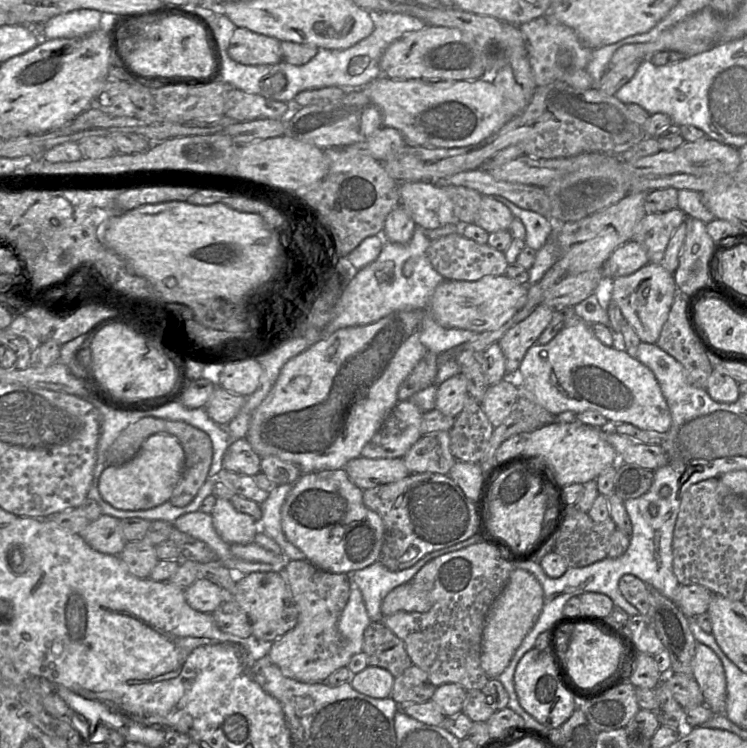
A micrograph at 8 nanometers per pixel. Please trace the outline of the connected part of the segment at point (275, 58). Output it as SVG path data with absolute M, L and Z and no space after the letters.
M236 27L229 42L230 58L243 65L277 64L283 60L281 41Z

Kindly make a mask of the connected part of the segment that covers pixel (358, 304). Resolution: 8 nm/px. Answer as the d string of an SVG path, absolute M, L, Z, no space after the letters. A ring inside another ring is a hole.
M417 227L413 233L411 240L405 244L399 244L386 241L379 256L375 261L364 268L354 272L349 284L344 289L342 295L332 309L332 318L323 329L323 338L329 337L339 329L354 326L363 326L374 323L392 312L399 310L428 310L430 299L436 289L445 279L432 267L428 256L427 249L431 240L427 237L425 230ZM407 260L414 261L414 269L409 277L404 276L402 269ZM384 267L393 268L393 276L385 282L379 282L377 273Z

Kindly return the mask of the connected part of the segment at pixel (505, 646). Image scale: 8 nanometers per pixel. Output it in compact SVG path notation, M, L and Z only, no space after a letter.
M514 569L501 594L490 607L482 634L481 666L489 678L497 678L534 626L543 607L543 589L537 578L524 569Z

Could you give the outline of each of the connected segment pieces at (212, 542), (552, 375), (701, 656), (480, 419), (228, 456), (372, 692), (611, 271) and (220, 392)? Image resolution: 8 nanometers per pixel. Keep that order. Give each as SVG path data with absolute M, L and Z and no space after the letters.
M199 510L183 514L173 522L173 527L206 543L215 552L217 560L237 576L282 570L268 563L248 562L233 556L231 544L225 542L216 532L211 514Z
M575 319L547 344L535 343L526 352L519 369L523 376L522 394L557 416L574 416L585 410L596 410L610 424L632 424L640 429L666 434L672 418L667 402L653 372L626 351L608 347L594 335L590 325Z
M696 643L692 660L693 677L704 697L704 703L715 714L724 714L726 705L726 679L723 665L708 646Z
M468 394L462 411L448 431L452 456L457 461L479 463L493 429L481 405Z
M245 438L232 440L223 456L223 470L255 476L261 472L261 459Z
M368 665L361 672L353 674L349 682L357 692L383 699L391 697L394 679L389 671Z
M634 240L616 248L602 266L603 277L627 276L649 263L645 249Z
M216 386L205 409L209 417L221 426L226 426L237 416L246 402L246 397Z

